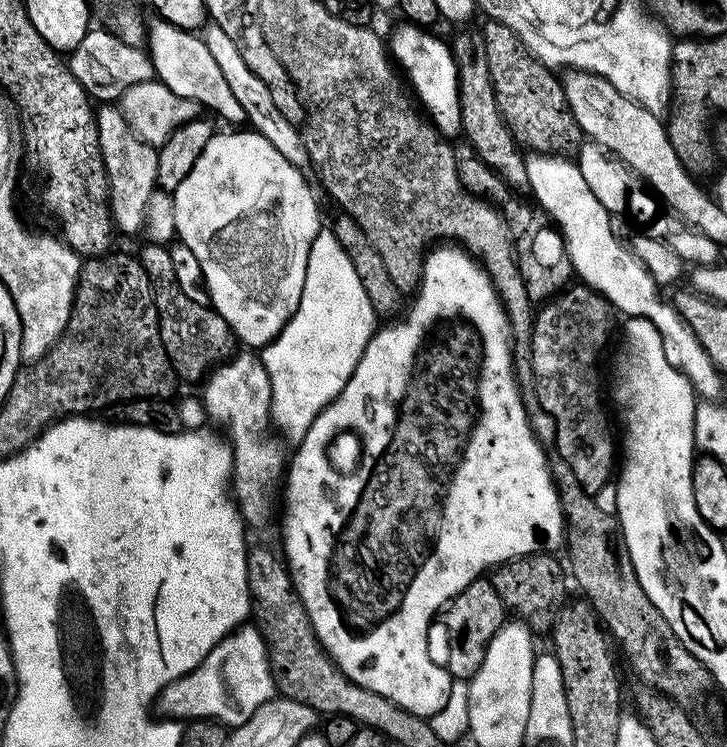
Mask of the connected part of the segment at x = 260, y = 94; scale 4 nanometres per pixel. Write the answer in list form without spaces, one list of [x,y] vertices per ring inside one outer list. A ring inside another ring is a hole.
[[[213,22],[209,23],[205,30],[204,39],[207,42],[210,54],[216,59],[218,66],[221,67],[222,74],[225,75],[226,82],[229,83],[230,90],[234,93],[234,98],[237,98],[238,102],[241,103],[249,125],[266,137],[267,141],[292,165],[301,170],[305,169],[309,163],[303,135],[292,122],[286,120],[280,114],[264,82],[246,66],[237,41],[232,40],[228,34],[222,31],[220,26]]]

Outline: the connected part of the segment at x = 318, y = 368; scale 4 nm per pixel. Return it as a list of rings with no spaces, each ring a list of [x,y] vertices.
[[[321,230],[310,246],[310,258],[306,262],[306,282],[302,286],[298,310],[288,319],[288,324],[278,333],[276,339],[264,345],[259,353],[259,358],[268,371],[272,383],[270,419],[282,433],[285,441],[299,442],[306,434],[306,430],[310,430],[316,415],[344,389],[377,327],[377,314],[371,308],[362,282],[358,282],[358,274],[354,274],[350,258],[342,250],[332,231]]]

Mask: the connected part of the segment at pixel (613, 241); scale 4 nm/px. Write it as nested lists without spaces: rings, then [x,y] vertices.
[[[532,154],[525,159],[528,188],[536,195],[536,200],[549,212],[551,223],[555,225],[564,237],[564,248],[572,263],[572,271],[589,288],[607,298],[615,311],[620,311],[627,317],[644,317],[658,330],[663,342],[665,355],[668,352],[701,352],[701,344],[695,334],[685,326],[684,321],[677,314],[675,307],[662,301],[659,285],[656,285],[652,275],[645,270],[639,259],[616,237],[612,229],[613,217],[604,209],[602,202],[590,194],[590,186],[586,186],[586,178],[582,178],[579,163],[572,164],[560,154]]]

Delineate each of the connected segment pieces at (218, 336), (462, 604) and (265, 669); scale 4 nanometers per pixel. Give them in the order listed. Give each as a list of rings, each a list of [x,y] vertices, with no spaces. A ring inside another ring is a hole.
[[[151,242],[145,245],[145,248],[138,253],[138,259],[144,270],[144,276],[152,286],[162,346],[166,346],[166,354],[170,358],[172,369],[176,371],[181,381],[196,379],[199,381],[213,365],[233,355],[232,328],[216,313],[215,308],[194,299],[190,294],[186,294],[186,290],[182,290],[182,286],[178,286],[174,262],[170,262],[170,254],[165,245]]]
[[[481,578],[470,582],[466,590],[459,592],[447,605],[443,616],[444,628],[448,631],[447,670],[457,681],[467,682],[472,679],[478,666],[482,666],[494,634],[506,623],[504,603],[502,598],[498,598],[498,590],[494,590],[491,579]]]
[[[241,626],[223,636],[218,646],[214,646],[214,650],[210,650],[210,654],[206,654],[204,661],[194,670],[187,672],[181,680],[165,686],[160,691],[158,705],[165,717],[185,716],[188,722],[217,720],[233,730],[247,722],[277,692],[264,635],[255,626]]]

